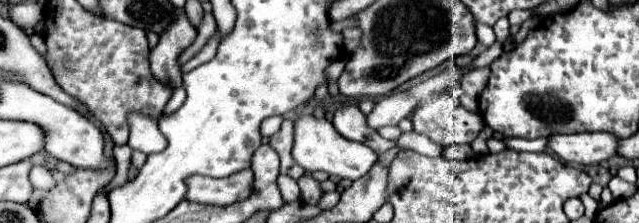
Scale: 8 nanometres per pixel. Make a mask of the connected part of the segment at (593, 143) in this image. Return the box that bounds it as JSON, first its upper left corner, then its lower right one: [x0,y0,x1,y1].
[549,133,619,165]

